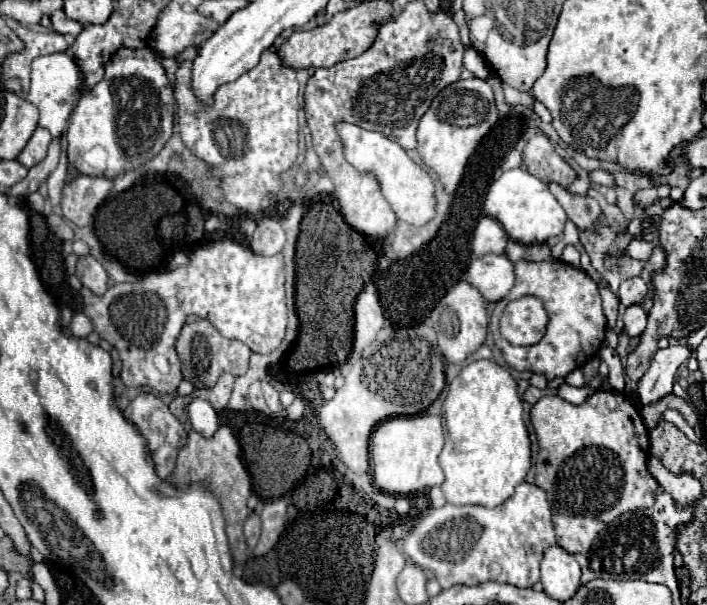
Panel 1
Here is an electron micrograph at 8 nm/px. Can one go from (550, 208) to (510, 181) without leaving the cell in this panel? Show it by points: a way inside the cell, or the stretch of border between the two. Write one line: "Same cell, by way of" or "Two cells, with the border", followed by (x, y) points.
Same cell, by way of (532, 196)

